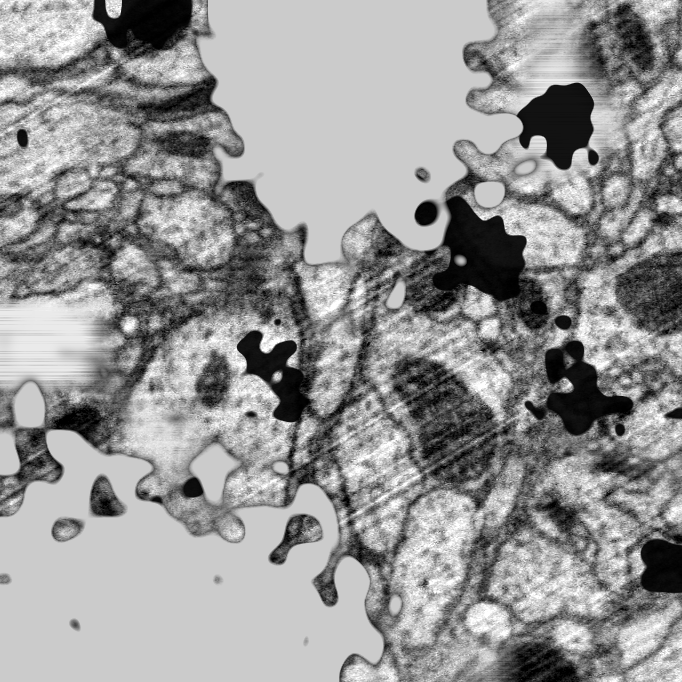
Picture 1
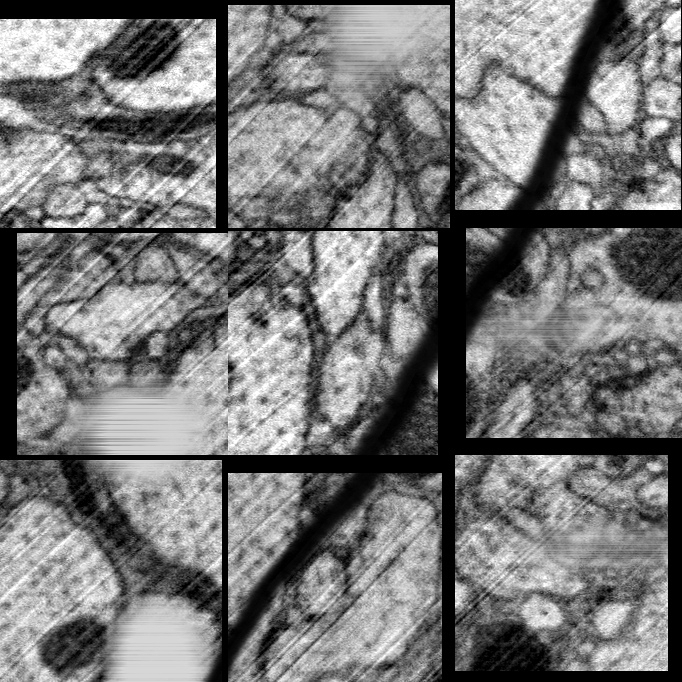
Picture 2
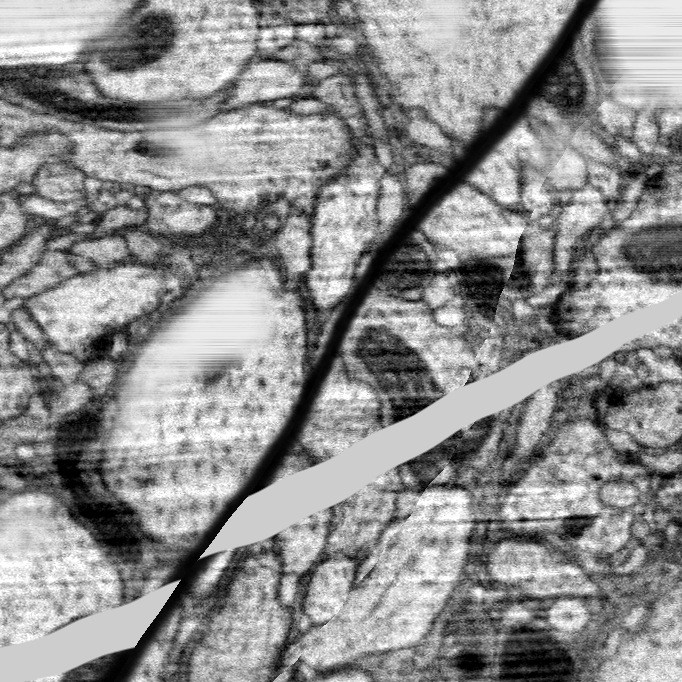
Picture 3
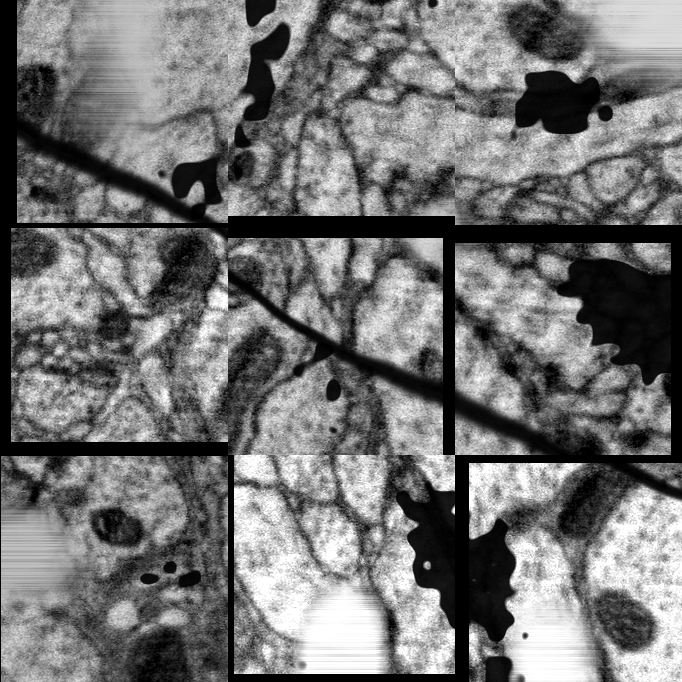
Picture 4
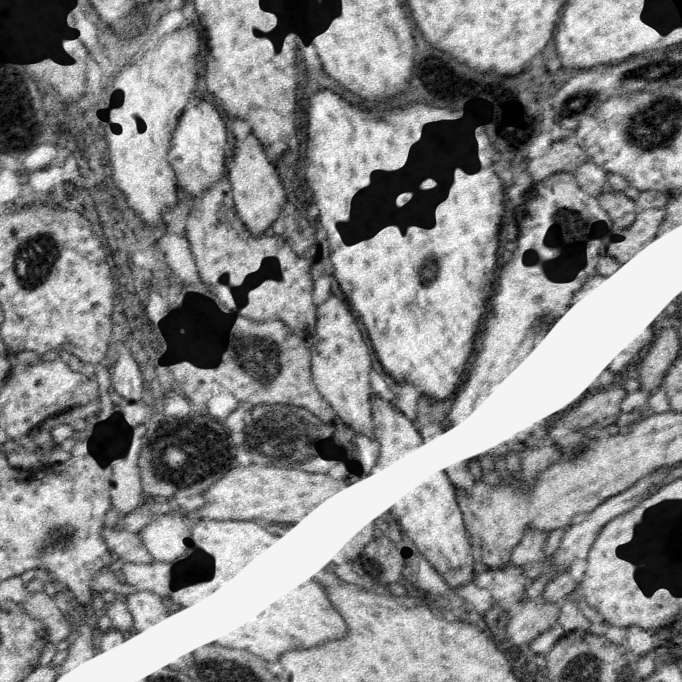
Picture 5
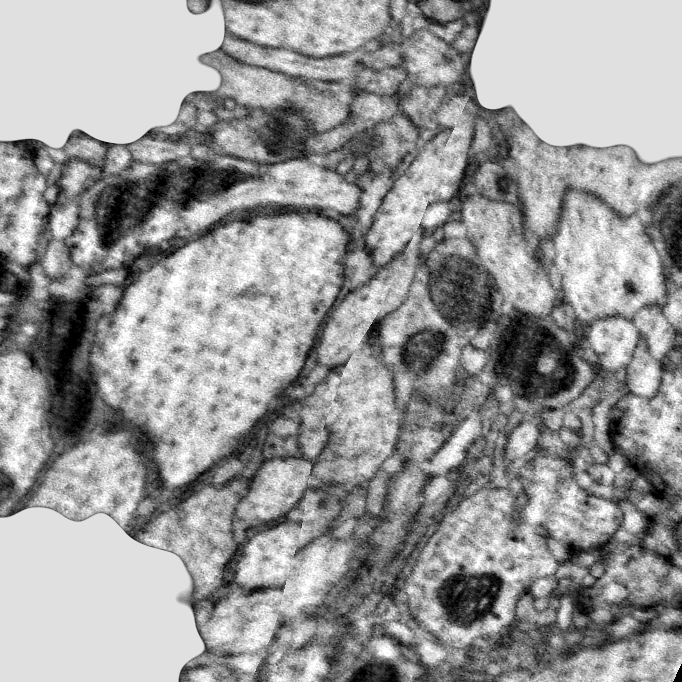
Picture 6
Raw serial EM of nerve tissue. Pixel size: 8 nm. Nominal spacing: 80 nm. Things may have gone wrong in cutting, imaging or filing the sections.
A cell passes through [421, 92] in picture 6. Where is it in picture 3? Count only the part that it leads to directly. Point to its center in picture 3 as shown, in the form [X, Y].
[337, 92]

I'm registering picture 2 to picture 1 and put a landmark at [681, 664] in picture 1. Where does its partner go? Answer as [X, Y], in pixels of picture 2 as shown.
[661, 650]

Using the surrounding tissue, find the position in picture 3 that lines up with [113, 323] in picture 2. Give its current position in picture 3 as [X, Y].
[79, 318]

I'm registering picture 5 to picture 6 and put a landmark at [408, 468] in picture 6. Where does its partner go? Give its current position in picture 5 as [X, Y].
[177, 288]

